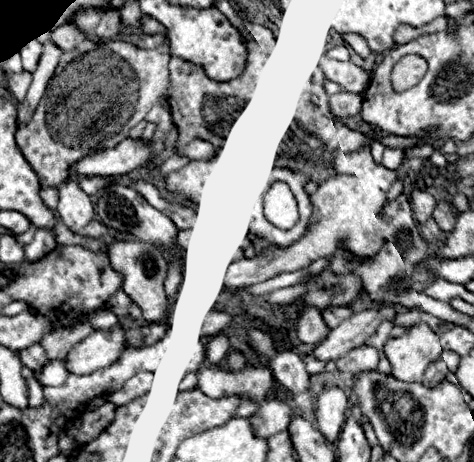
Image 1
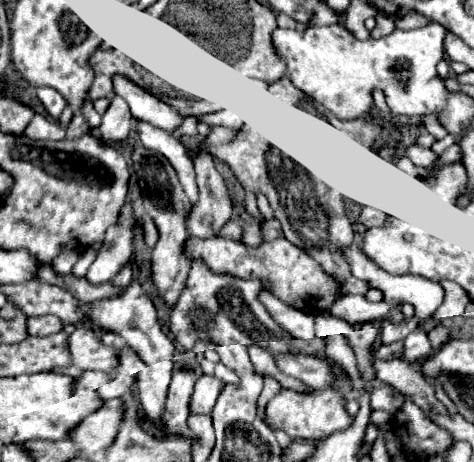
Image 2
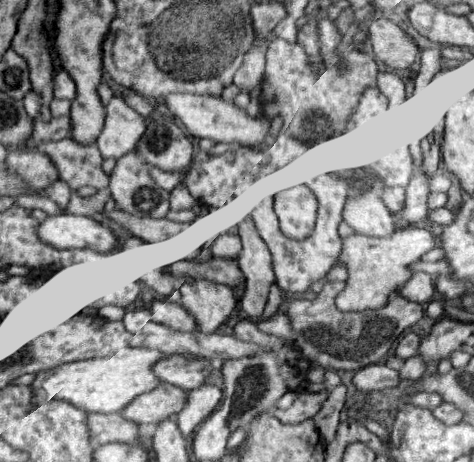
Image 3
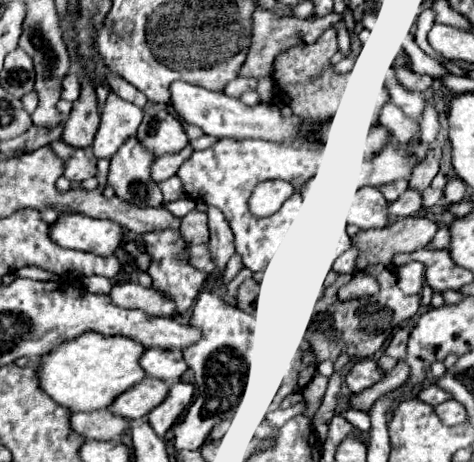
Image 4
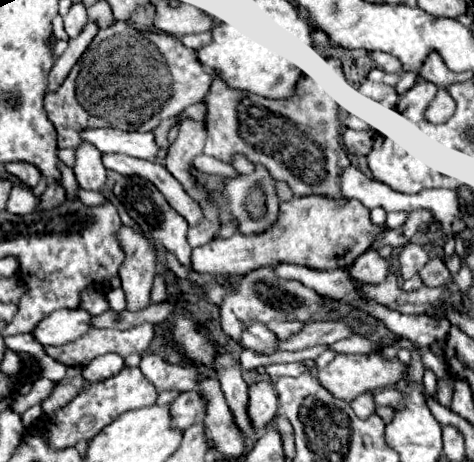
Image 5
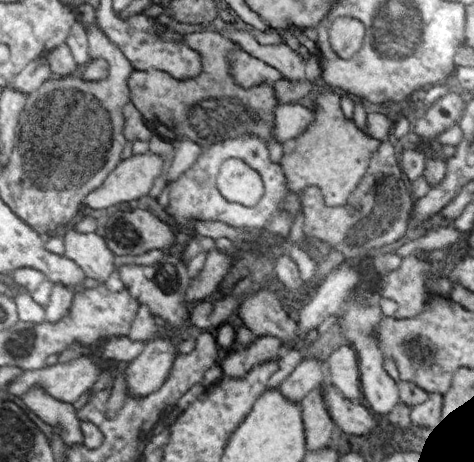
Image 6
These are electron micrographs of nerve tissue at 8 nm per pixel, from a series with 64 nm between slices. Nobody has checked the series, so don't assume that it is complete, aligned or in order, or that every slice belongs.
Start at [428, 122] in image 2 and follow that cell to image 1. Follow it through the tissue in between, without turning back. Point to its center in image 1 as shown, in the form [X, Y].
[358, 45]

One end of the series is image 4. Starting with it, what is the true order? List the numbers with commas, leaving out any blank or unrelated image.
4, 3, 6, 1, 5, 2

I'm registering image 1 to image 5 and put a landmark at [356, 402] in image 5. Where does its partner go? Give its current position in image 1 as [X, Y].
[423, 377]

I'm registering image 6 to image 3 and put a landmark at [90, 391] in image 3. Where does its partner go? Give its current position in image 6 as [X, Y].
[277, 453]

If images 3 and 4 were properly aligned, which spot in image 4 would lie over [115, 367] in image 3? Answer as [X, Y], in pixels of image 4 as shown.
[89, 361]

